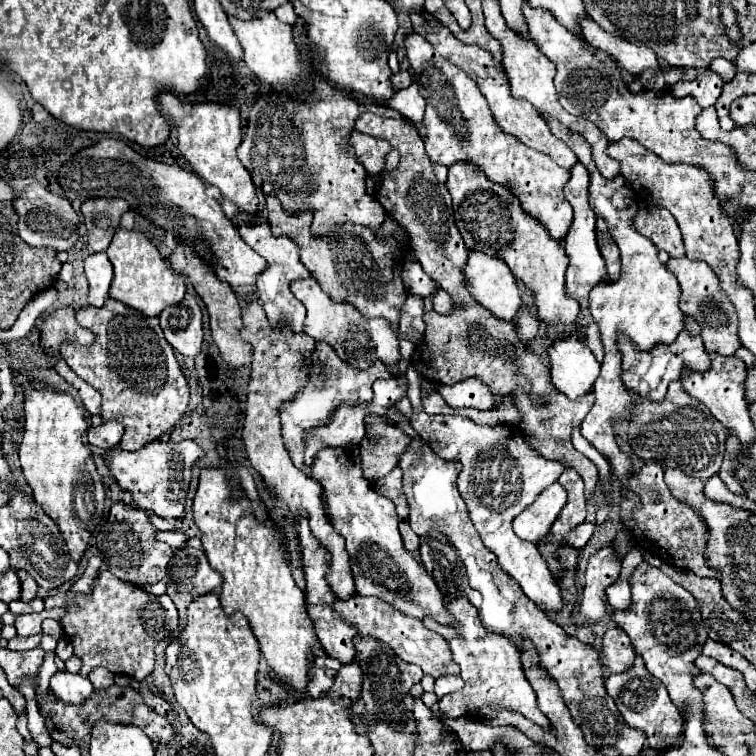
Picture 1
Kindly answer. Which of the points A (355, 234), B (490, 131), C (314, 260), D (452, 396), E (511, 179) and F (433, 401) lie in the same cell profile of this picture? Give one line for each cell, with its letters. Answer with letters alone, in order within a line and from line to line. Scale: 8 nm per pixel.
A C
B E
D
F

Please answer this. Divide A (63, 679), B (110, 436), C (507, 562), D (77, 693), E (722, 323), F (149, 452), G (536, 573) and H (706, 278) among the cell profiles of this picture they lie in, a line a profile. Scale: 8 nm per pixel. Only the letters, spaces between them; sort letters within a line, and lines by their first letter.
A D
B
C G
E H
F

